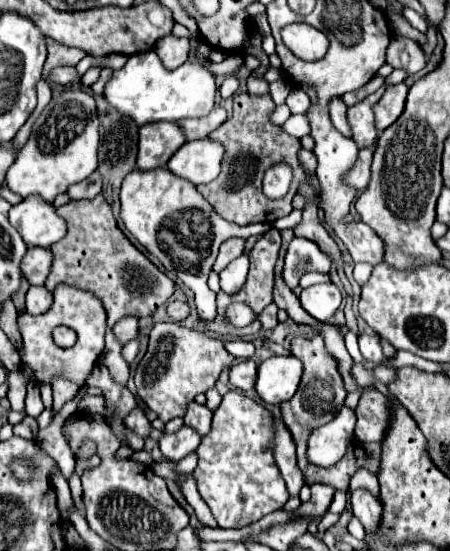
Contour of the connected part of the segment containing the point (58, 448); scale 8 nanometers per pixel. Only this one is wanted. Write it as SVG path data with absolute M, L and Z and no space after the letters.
M77 398L68 401L53 418L52 424L38 431L36 438L38 445L57 462L67 480L75 471L76 461L70 446L65 441L61 427L71 414L77 412L77 402Z

